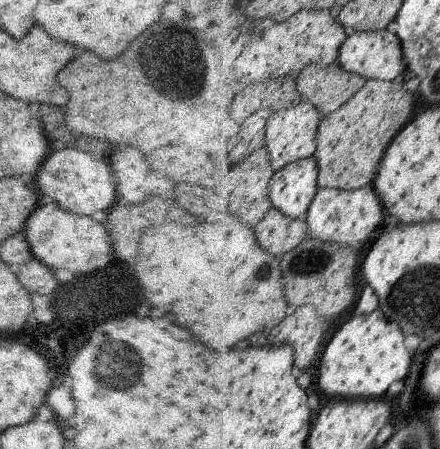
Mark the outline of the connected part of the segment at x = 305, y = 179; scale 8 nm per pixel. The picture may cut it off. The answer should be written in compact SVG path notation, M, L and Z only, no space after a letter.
M314 156L288 165L275 174L271 199L289 217L307 218L321 189L321 166Z

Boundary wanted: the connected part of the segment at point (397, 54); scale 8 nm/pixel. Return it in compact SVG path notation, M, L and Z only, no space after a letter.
M387 29L349 34L341 48L339 61L347 71L358 73L367 79L395 81L408 72L403 42L397 33Z

